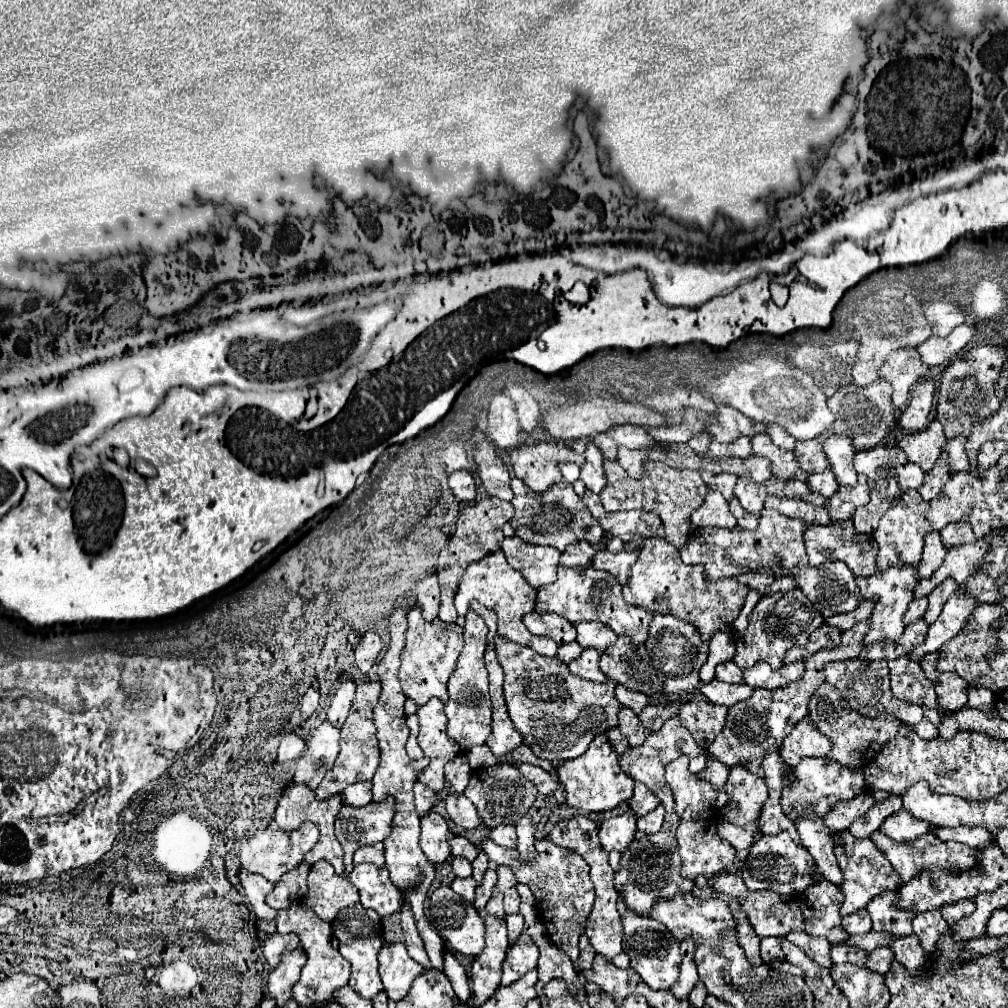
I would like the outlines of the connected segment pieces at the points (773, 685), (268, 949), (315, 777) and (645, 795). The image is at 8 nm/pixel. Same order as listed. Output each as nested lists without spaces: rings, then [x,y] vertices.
[[[756,662],[752,668],[744,670],[744,682],[752,688],[776,690],[780,686],[788,686],[790,682],[798,680],[800,674],[804,674],[804,662],[784,664],[778,670],[768,668],[768,664],[764,664],[764,662]]]
[[[278,932],[268,936],[268,940],[262,946],[264,956],[272,966],[276,966],[280,962],[282,952],[294,950],[294,948],[298,948],[298,936],[296,934],[278,934]]]
[[[328,720],[322,722],[314,730],[302,758],[296,764],[294,782],[306,784],[312,790],[316,790],[318,784],[322,782],[324,774],[332,768],[332,764],[338,756],[338,742],[340,742],[338,728],[334,728]]]
[[[636,782],[636,786],[634,786],[634,796],[628,800],[628,804],[630,804],[630,808],[632,808],[638,816],[642,816],[642,814],[652,812],[652,810],[660,804],[660,800],[658,800],[652,792],[648,792],[648,788],[644,788],[644,784]]]

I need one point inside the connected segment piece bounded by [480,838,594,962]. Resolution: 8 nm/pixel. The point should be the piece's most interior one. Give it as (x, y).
(558, 878)

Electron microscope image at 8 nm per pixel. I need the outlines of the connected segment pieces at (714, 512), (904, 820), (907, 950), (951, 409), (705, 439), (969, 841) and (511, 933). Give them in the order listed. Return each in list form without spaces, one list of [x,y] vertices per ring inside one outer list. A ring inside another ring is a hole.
[[[708,490],[704,504],[692,512],[690,522],[694,526],[720,526],[720,528],[734,528],[736,518],[728,510],[728,502],[716,490]]]
[[[898,810],[896,814],[888,816],[884,824],[880,826],[880,832],[890,836],[896,842],[912,842],[918,836],[926,834],[930,830],[930,824],[926,820],[914,818],[908,810]]]
[[[916,934],[910,936],[894,936],[890,942],[890,948],[894,952],[894,958],[902,962],[914,976],[920,976],[926,972],[928,956],[920,946],[920,940]]]
[[[980,344],[974,346],[970,352],[950,360],[940,380],[938,404],[936,404],[936,418],[944,426],[944,434],[948,440],[960,434],[968,436],[974,420],[984,420],[1000,408],[1000,400],[996,398],[994,386],[1004,368],[1004,360],[1006,360],[1006,346],[1002,344]]]
[[[698,432],[688,444],[692,446],[692,450],[694,450],[698,456],[706,458],[706,456],[708,456],[708,444],[710,444],[710,440],[712,440],[712,436],[710,436],[708,432]]]
[[[956,826],[953,828],[936,828],[934,834],[942,841],[953,840],[961,842],[970,846],[970,848],[978,848],[978,846],[984,846],[992,840],[992,834],[984,828],[970,826]]]
[[[520,914],[506,916],[506,924],[508,924],[508,940],[510,940],[510,946],[512,946],[522,932],[522,916]]]

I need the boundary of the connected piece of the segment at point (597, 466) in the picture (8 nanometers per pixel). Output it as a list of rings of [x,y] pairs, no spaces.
[[[588,440],[588,448],[586,448],[586,464],[582,466],[580,472],[580,480],[586,484],[586,488],[594,494],[600,494],[606,486],[606,474],[602,468],[602,452],[592,444],[592,440]]]

